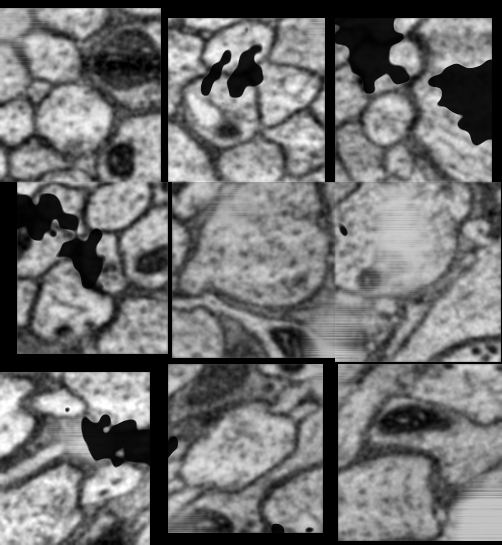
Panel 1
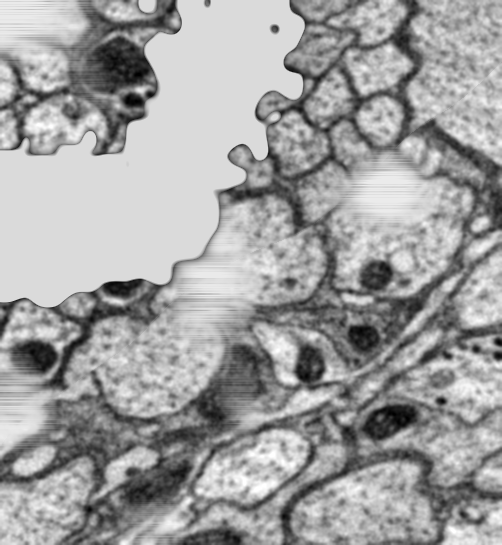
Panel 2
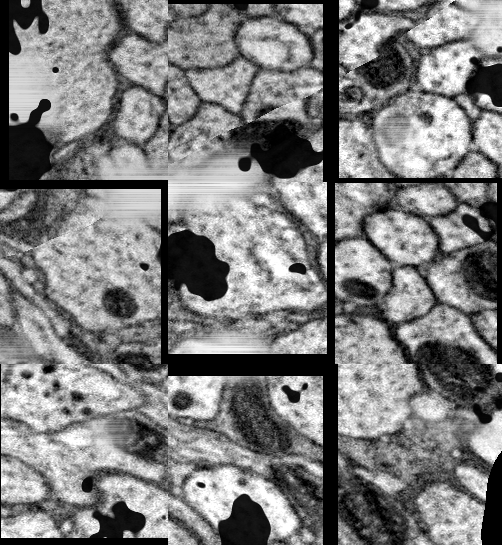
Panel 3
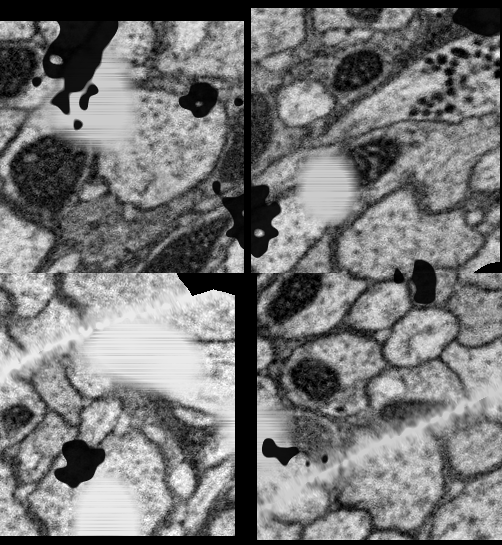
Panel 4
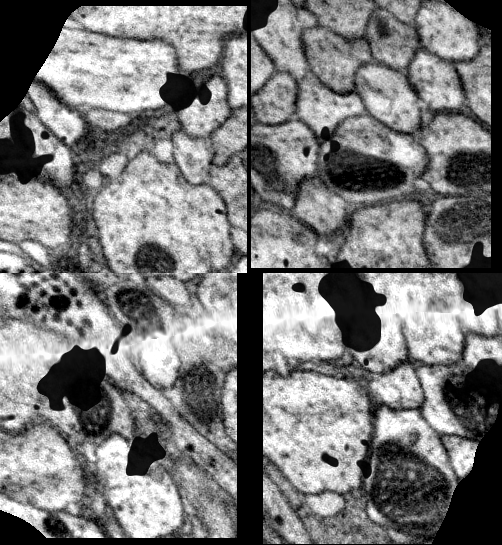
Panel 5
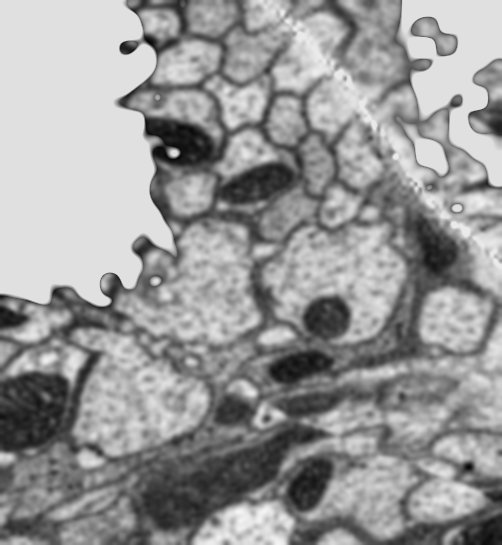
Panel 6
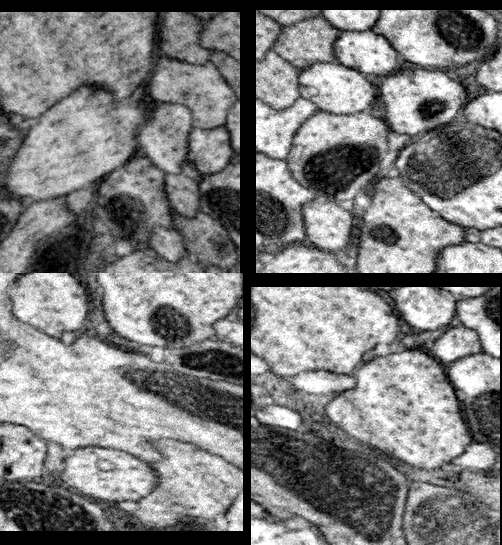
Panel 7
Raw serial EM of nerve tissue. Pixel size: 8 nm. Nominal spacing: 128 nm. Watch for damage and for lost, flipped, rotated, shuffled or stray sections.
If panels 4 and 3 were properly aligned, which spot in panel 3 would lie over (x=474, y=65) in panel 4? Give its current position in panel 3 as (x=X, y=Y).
(x=40, y=378)

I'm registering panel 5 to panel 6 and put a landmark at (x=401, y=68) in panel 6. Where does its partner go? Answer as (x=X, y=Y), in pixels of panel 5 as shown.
(x=196, y=28)

